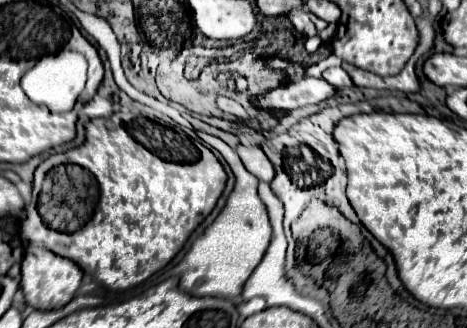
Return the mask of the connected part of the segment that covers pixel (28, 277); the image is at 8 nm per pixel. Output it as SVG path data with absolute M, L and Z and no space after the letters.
M37 246L25 248L23 262L21 262L21 290L29 306L37 310L55 310L65 306L67 300L71 300L77 288L81 286L81 278L83 278L83 272L75 262L55 256L45 248L37 248Z

